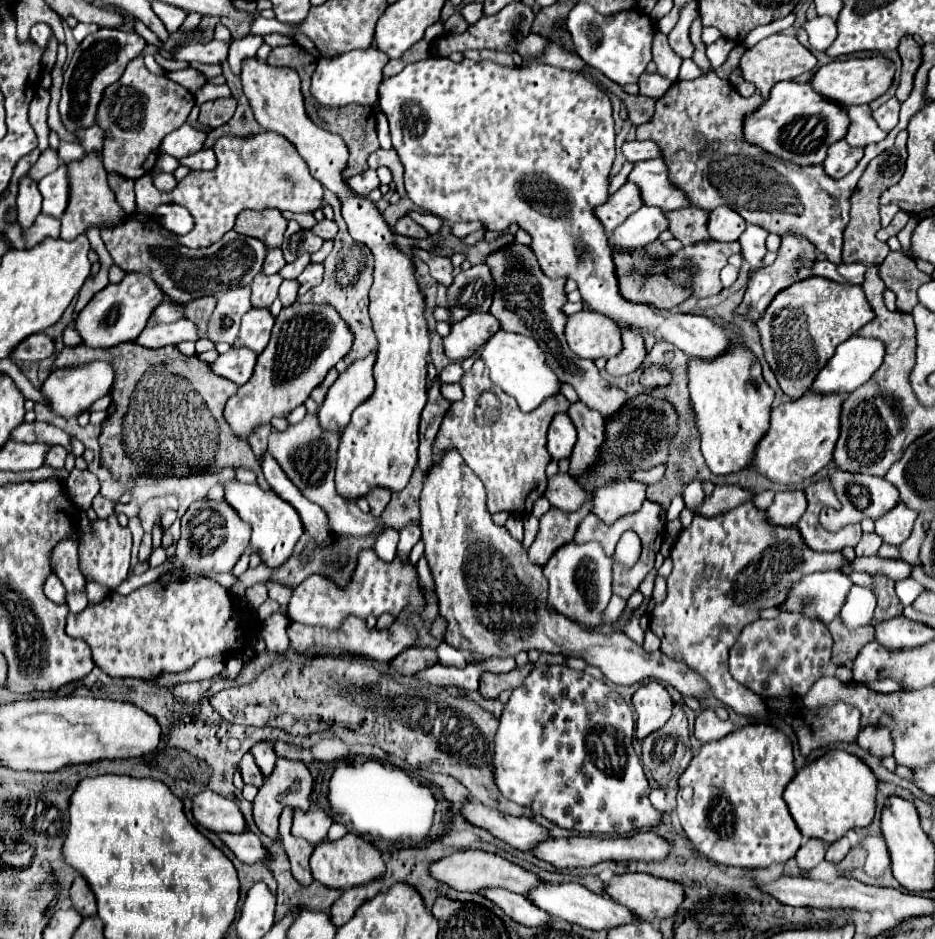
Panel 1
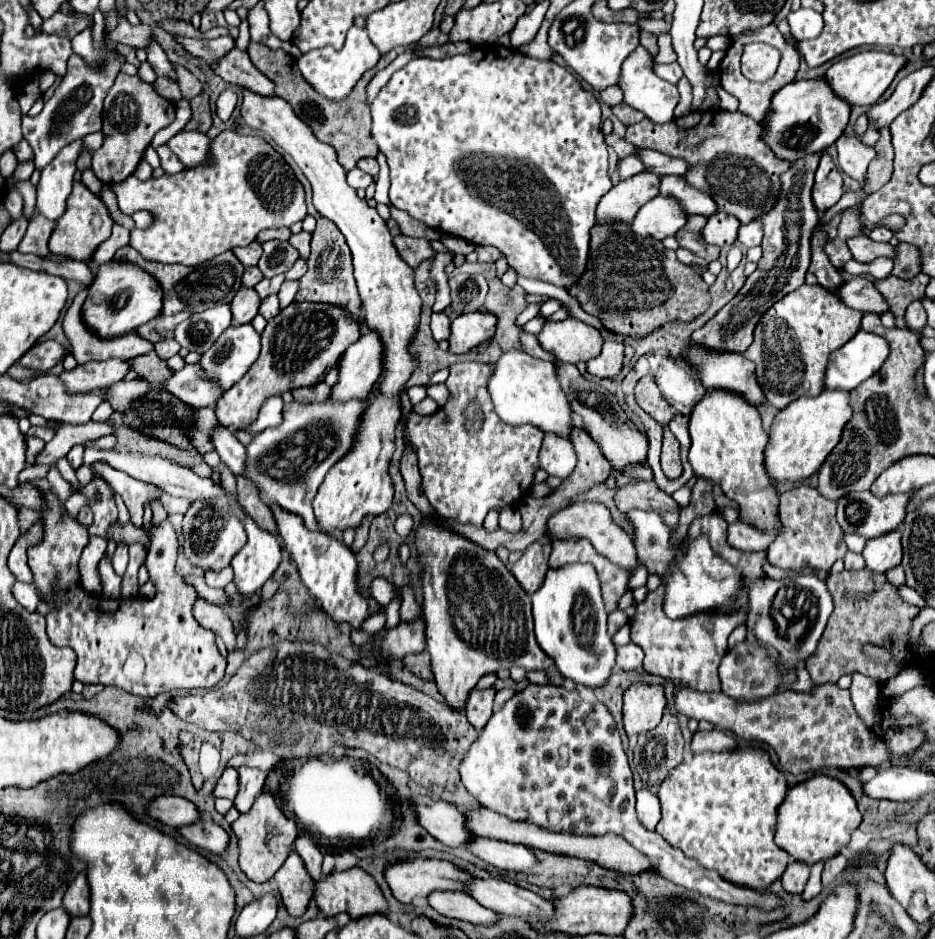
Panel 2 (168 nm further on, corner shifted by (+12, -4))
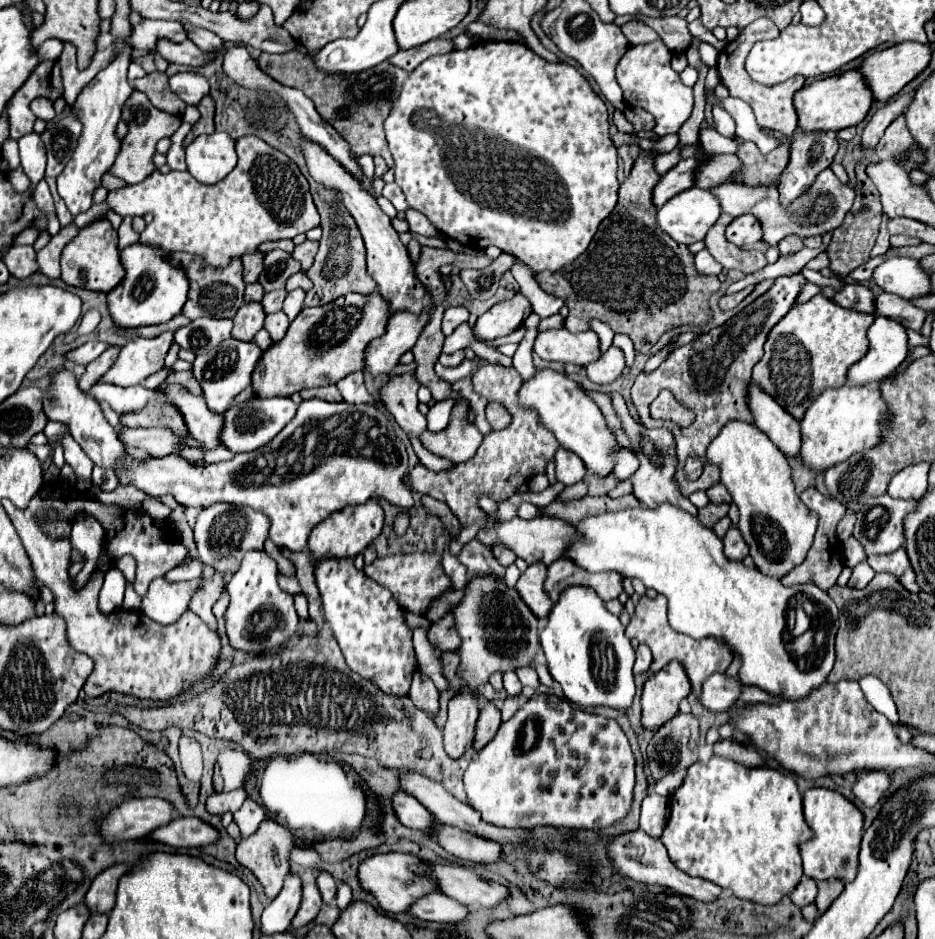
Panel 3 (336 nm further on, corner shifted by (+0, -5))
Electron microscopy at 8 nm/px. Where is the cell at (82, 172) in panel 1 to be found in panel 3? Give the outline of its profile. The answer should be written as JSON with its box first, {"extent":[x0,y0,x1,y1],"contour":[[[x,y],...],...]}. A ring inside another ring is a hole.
{"extent":[62,218,124,292],"contour":[[[108,218],[90,222],[78,230],[78,236],[72,238],[62,250],[62,280],[70,286],[82,286],[88,290],[110,292],[124,276],[118,252],[118,232],[112,228]]]}

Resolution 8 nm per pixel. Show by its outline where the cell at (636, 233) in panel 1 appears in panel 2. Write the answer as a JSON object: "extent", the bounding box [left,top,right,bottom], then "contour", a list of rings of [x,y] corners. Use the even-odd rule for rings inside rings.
{"extent":[630,195,688,239],"contour":[[[658,195],[650,199],[646,205],[642,205],[642,209],[630,225],[632,231],[636,231],[636,235],[666,239],[674,237],[680,231],[680,227],[684,227],[686,219],[688,215],[676,199]]]}

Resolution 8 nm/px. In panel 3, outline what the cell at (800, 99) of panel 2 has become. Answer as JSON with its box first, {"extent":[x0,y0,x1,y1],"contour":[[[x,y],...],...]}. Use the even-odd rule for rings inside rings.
{"extent":[794,70,872,132],"contour":[[[858,70],[834,74],[822,80],[814,80],[812,84],[800,88],[794,94],[794,108],[798,114],[798,130],[802,132],[840,132],[848,126],[860,124],[872,104],[872,92],[866,88],[864,78]]]}

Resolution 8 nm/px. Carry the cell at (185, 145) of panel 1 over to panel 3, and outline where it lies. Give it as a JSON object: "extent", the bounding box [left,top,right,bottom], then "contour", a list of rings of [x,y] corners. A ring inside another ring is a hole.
{"extent":[186,132,236,182],"contour":[[[226,132],[202,134],[186,146],[186,164],[198,182],[220,182],[236,166],[234,140]]]}

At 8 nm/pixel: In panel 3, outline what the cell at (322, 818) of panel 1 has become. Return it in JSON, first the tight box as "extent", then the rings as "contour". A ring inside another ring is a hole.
{"extent":[316,870,336,902],"contour":[[[322,870],[322,872],[318,874],[318,878],[316,878],[316,884],[318,884],[320,892],[322,892],[324,902],[330,902],[330,900],[334,898],[334,894],[336,894],[336,880],[334,880],[328,872]]]}

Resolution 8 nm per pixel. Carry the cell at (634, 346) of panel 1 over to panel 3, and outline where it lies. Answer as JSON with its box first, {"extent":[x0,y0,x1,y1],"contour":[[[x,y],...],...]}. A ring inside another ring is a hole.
{"extent":[586,346,626,384],"contour":[[[610,346],[596,362],[586,366],[586,374],[596,384],[610,384],[622,374],[624,368],[626,368],[624,352],[616,346]]]}

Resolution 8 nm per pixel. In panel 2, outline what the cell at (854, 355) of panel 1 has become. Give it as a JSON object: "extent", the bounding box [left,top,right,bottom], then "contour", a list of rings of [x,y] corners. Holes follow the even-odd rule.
{"extent":[826,329,890,391],"contour":[[[860,329],[844,347],[830,355],[826,369],[826,387],[852,391],[872,377],[890,353],[888,341],[880,335]]]}

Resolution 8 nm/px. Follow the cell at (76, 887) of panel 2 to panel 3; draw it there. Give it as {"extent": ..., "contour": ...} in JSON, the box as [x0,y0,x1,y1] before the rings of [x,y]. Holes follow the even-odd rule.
{"extent":[84,864,130,914],"contour":[[[114,864],[106,870],[102,870],[92,886],[88,888],[84,896],[84,904],[88,906],[90,914],[108,914],[114,908],[114,898],[116,898],[116,886],[118,878],[130,870],[128,864]]]}

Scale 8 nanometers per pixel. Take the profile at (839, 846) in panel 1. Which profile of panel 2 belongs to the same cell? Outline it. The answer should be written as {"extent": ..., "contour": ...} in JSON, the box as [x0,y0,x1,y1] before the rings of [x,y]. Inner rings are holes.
{"extent":[802,863,824,901],"contour":[[[816,863],[816,865],[812,865],[812,867],[810,867],[810,879],[808,879],[806,889],[804,889],[804,893],[802,893],[802,899],[806,899],[806,901],[808,901],[808,899],[816,897],[816,895],[822,891],[822,885],[820,885],[822,865],[824,865],[824,863]]]}

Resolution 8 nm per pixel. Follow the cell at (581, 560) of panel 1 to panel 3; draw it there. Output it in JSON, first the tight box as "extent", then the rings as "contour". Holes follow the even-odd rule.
{"extent":[540,586,634,708],"contour":[[[568,586],[546,620],[540,644],[550,674],[562,686],[566,700],[580,706],[628,708],[634,698],[634,648],[624,636],[618,616],[608,612],[604,600],[588,586]]]}

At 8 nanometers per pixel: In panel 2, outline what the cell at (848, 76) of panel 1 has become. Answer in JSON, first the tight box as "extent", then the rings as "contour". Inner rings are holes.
{"extent":[828,49,908,105],"contour":[[[874,49],[862,51],[852,57],[836,61],[828,69],[828,83],[834,89],[834,93],[844,101],[848,101],[850,105],[874,105],[880,99],[880,95],[890,87],[892,79],[906,65],[906,61],[908,59],[904,55],[894,55],[894,53],[874,51]]]}

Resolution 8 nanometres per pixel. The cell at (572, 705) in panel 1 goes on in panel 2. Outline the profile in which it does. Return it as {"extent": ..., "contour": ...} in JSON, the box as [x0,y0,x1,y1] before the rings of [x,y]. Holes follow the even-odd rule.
{"extent":[460,685,778,909],"contour":[[[528,685],[524,691],[516,693],[506,705],[492,715],[488,725],[480,731],[478,739],[472,743],[468,753],[460,763],[460,781],[474,795],[474,799],[500,815],[506,815],[512,821],[528,821],[548,831],[564,831],[576,835],[604,835],[616,833],[622,835],[630,845],[642,851],[656,867],[658,873],[690,891],[700,895],[734,903],[734,905],[758,905],[760,909],[774,909],[778,897],[766,891],[752,891],[726,883],[714,869],[704,869],[694,859],[688,859],[680,849],[670,847],[656,831],[646,831],[634,811],[634,785],[628,757],[620,743],[620,733],[606,705],[590,705],[578,697],[576,691],[566,691],[554,685]]]}

